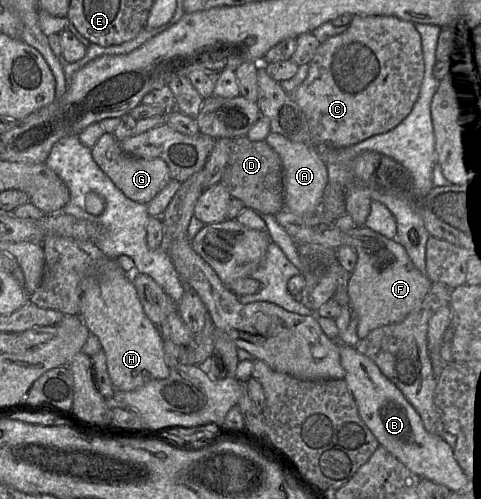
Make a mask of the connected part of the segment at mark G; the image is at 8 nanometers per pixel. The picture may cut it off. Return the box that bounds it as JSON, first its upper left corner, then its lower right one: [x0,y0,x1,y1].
[91,133,171,204]

